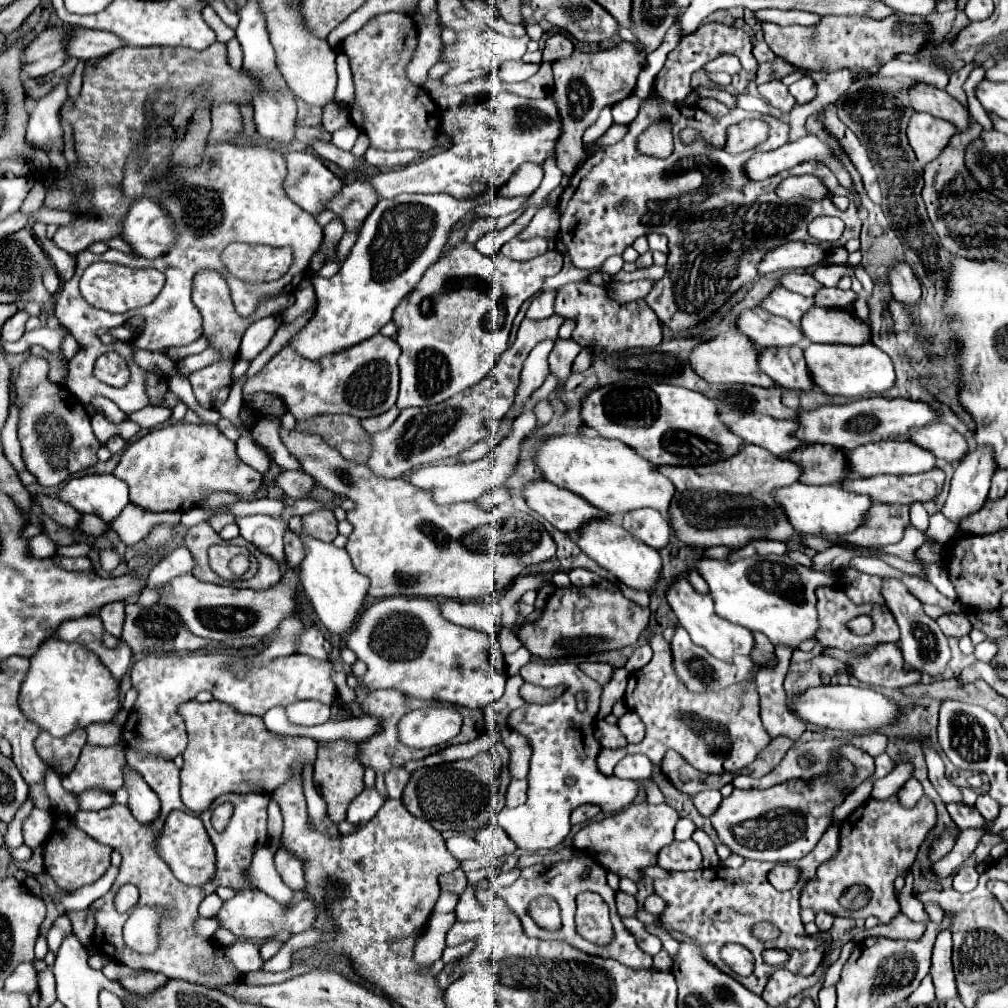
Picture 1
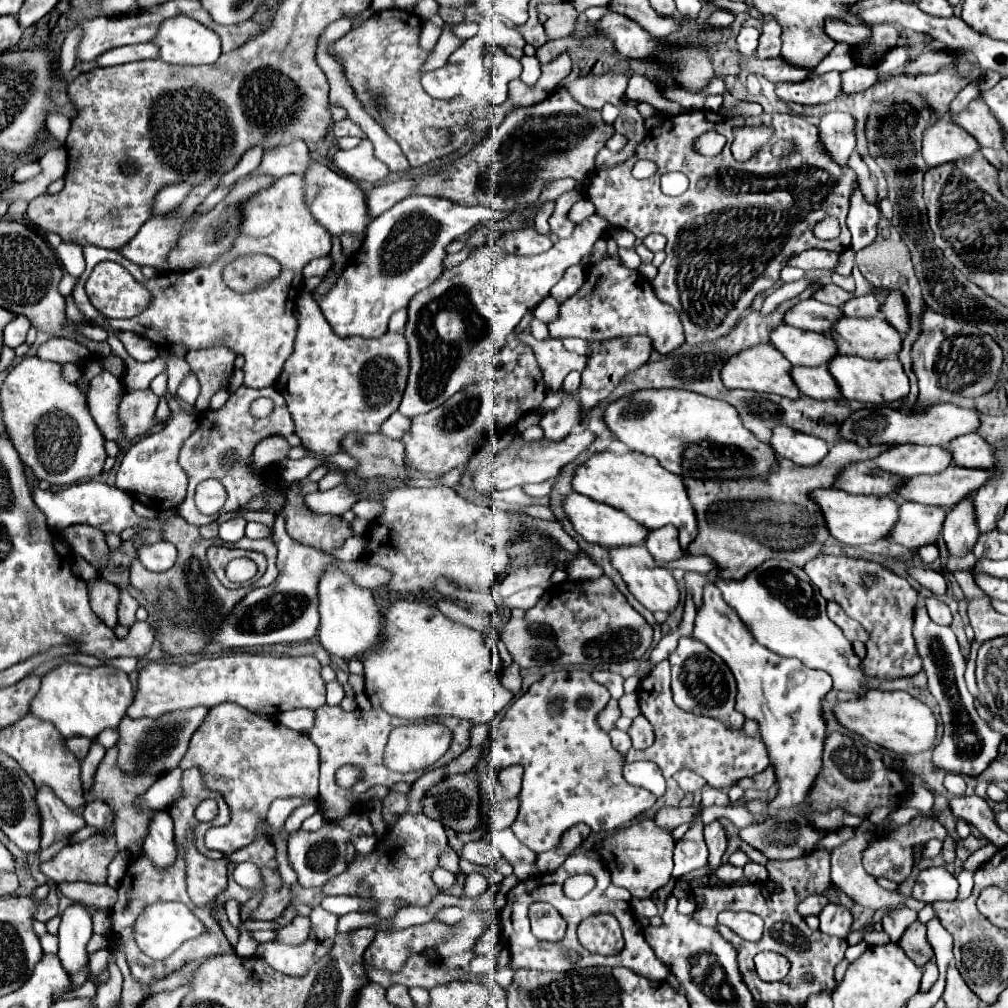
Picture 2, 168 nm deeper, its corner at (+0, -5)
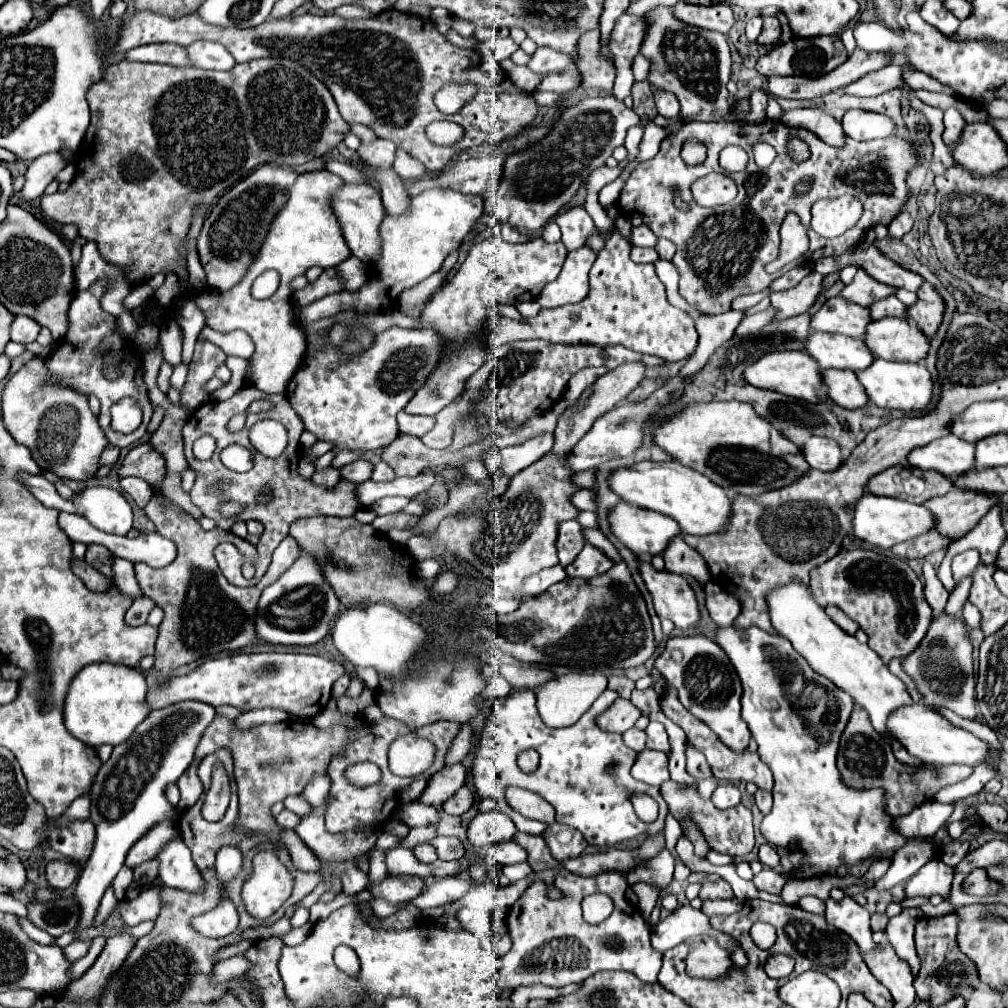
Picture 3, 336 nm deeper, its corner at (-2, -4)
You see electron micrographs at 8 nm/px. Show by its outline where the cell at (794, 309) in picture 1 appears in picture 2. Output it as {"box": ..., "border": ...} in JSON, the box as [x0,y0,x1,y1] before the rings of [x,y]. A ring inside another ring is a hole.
{"box":[785,299,843,333],"border":[[[807,299],[799,301],[787,315],[785,323],[805,329],[805,331],[817,331],[817,333],[827,333],[831,327],[843,317],[839,307],[819,303],[817,299]]]}

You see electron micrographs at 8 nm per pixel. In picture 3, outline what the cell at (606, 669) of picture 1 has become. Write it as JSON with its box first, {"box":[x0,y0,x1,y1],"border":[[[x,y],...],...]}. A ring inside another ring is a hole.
{"box":[607,676,635,698],"border":[[[609,676],[609,686],[607,688],[613,690],[613,692],[617,692],[623,698],[629,698],[631,690],[635,688],[635,682],[629,680],[629,678],[625,678],[625,676]]]}

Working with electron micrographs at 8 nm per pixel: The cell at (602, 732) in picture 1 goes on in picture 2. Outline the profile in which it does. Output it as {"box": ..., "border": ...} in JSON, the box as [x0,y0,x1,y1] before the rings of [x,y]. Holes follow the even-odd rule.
{"box":[609,729,631,755],"border":[[[613,729],[613,731],[609,733],[609,737],[611,737],[611,741],[613,741],[613,745],[615,745],[615,749],[617,749],[619,753],[625,755],[625,753],[631,749],[631,737],[629,737],[625,731]]]}

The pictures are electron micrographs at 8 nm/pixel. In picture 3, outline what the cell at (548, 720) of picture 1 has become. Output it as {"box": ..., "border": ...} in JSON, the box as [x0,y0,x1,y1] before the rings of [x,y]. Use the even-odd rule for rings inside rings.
{"box":[473,664,667,848],"border":[[[527,664],[527,670],[521,670],[521,666],[501,666],[499,674],[505,676],[513,688],[525,686],[523,692],[511,694],[505,704],[500,699],[495,700],[497,705],[491,707],[489,722],[481,734],[481,744],[475,752],[473,760],[473,784],[483,798],[493,798],[497,802],[497,808],[503,814],[509,814],[509,818],[515,822],[515,828],[525,834],[541,834],[547,826],[543,822],[519,816],[511,806],[505,806],[505,790],[507,786],[519,786],[529,792],[539,794],[555,808],[555,820],[561,824],[569,824],[577,828],[591,846],[607,848],[623,840],[631,840],[639,834],[653,836],[657,832],[663,832],[667,804],[659,792],[659,788],[637,782],[629,770],[635,762],[635,752],[627,748],[621,740],[621,734],[609,734],[595,726],[595,716],[605,712],[613,700],[617,698],[617,692],[605,690],[591,708],[573,724],[567,728],[549,728],[539,718],[539,712],[535,708],[535,696],[533,688],[551,680],[553,676],[547,670],[541,670],[535,664]],[[533,749],[539,752],[539,768],[531,774],[525,774],[517,766],[517,754],[519,750]],[[615,764],[615,774],[607,772],[607,766]],[[629,792],[647,792],[653,796],[659,804],[659,816],[655,822],[645,824],[637,818],[631,802]]]}

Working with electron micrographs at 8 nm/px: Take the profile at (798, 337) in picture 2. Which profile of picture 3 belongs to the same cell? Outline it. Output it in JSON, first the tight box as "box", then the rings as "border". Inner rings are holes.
{"box":[805,332,873,370],"border":[[[811,332],[805,338],[805,352],[813,356],[819,368],[863,370],[873,362],[873,354],[867,350],[863,340],[829,336],[825,332]]]}

